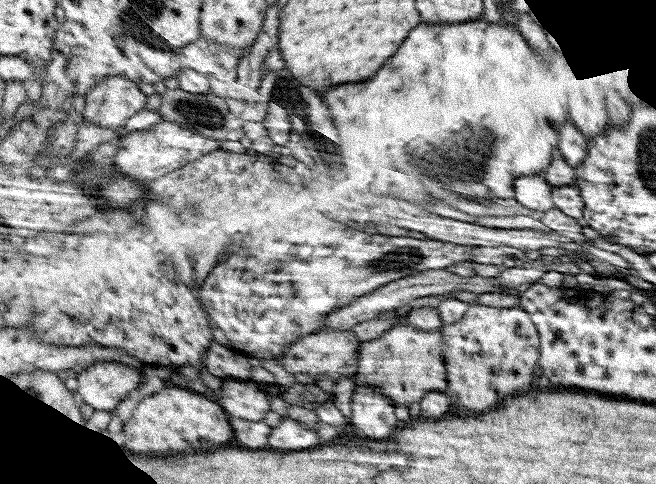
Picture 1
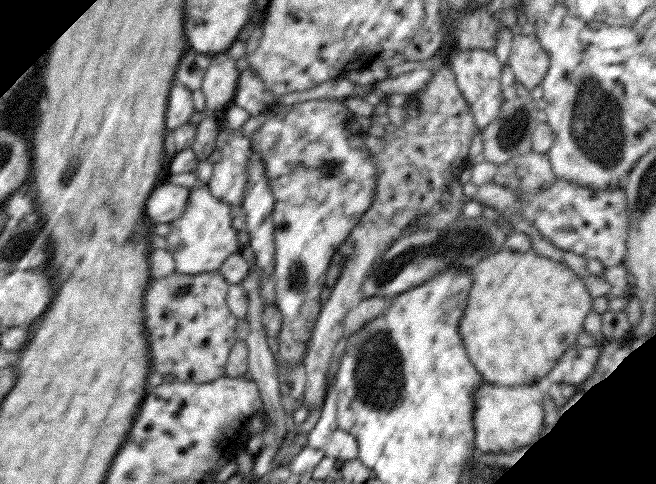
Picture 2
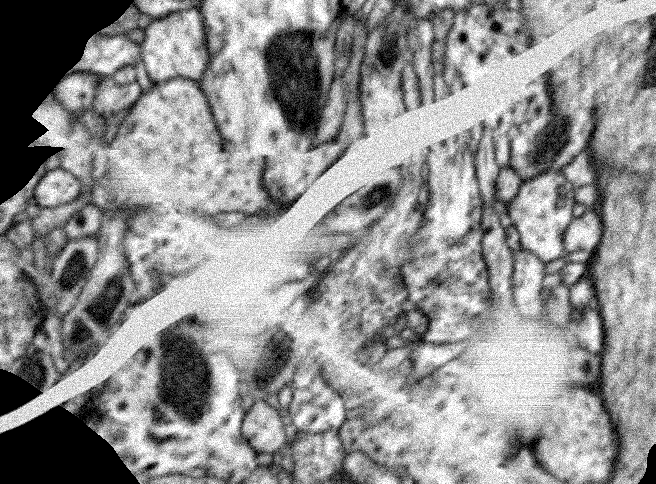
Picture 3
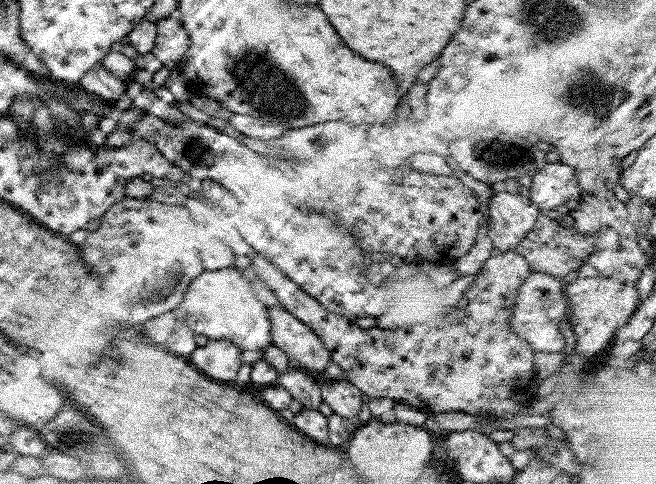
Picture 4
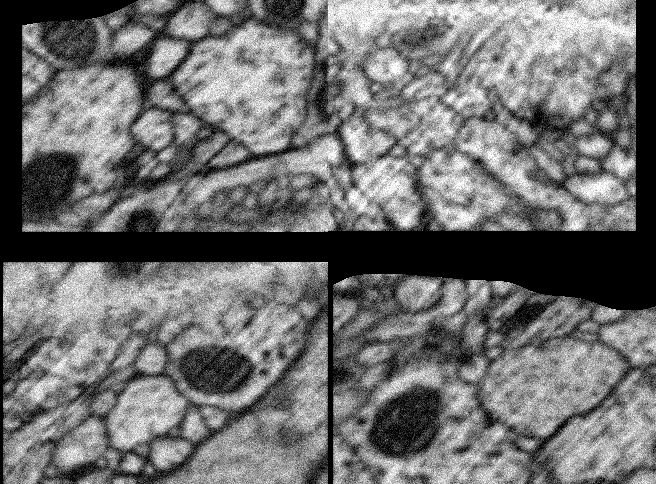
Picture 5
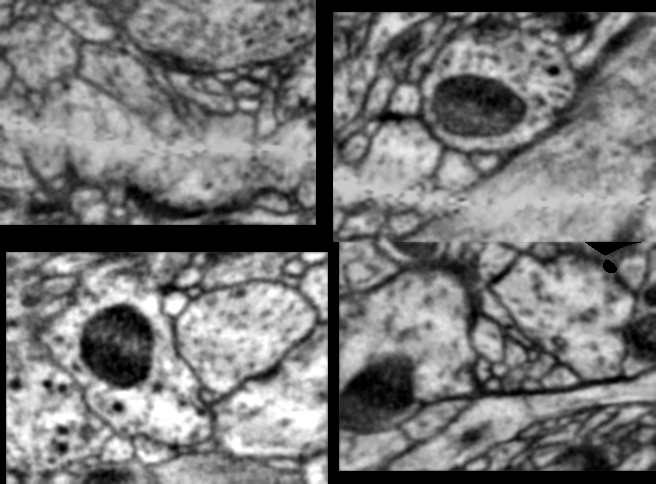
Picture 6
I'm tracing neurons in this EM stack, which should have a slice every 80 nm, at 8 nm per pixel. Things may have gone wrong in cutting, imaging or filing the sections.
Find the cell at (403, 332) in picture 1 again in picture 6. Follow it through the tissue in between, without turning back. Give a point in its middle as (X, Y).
(400, 153)

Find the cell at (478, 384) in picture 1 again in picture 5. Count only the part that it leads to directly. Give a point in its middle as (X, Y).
(236, 353)

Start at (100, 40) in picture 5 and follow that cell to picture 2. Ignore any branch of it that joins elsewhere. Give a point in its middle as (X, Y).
(489, 482)

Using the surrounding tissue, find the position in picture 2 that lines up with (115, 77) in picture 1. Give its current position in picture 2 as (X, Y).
(546, 65)

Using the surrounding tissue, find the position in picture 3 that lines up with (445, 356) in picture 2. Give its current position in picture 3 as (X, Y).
(231, 103)

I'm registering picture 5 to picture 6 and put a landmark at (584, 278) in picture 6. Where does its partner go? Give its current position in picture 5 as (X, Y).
(266, 49)

